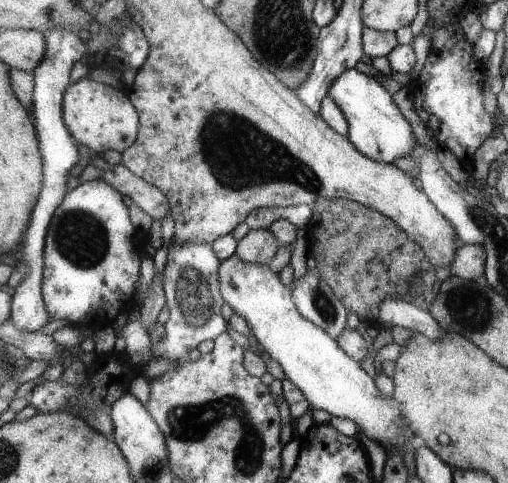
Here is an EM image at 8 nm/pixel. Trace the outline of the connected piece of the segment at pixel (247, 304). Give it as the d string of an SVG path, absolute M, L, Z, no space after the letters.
M236 255L224 259L219 268L219 278L224 303L246 319L257 343L304 394L312 410L322 409L332 416L354 421L358 431L382 447L386 454L400 451L404 457L405 438L414 437L414 431L408 427L408 419L400 411L398 401L394 397L384 397L375 378L370 377L327 330L296 311L290 285L284 285L274 273L274 289L266 289L266 269Z

